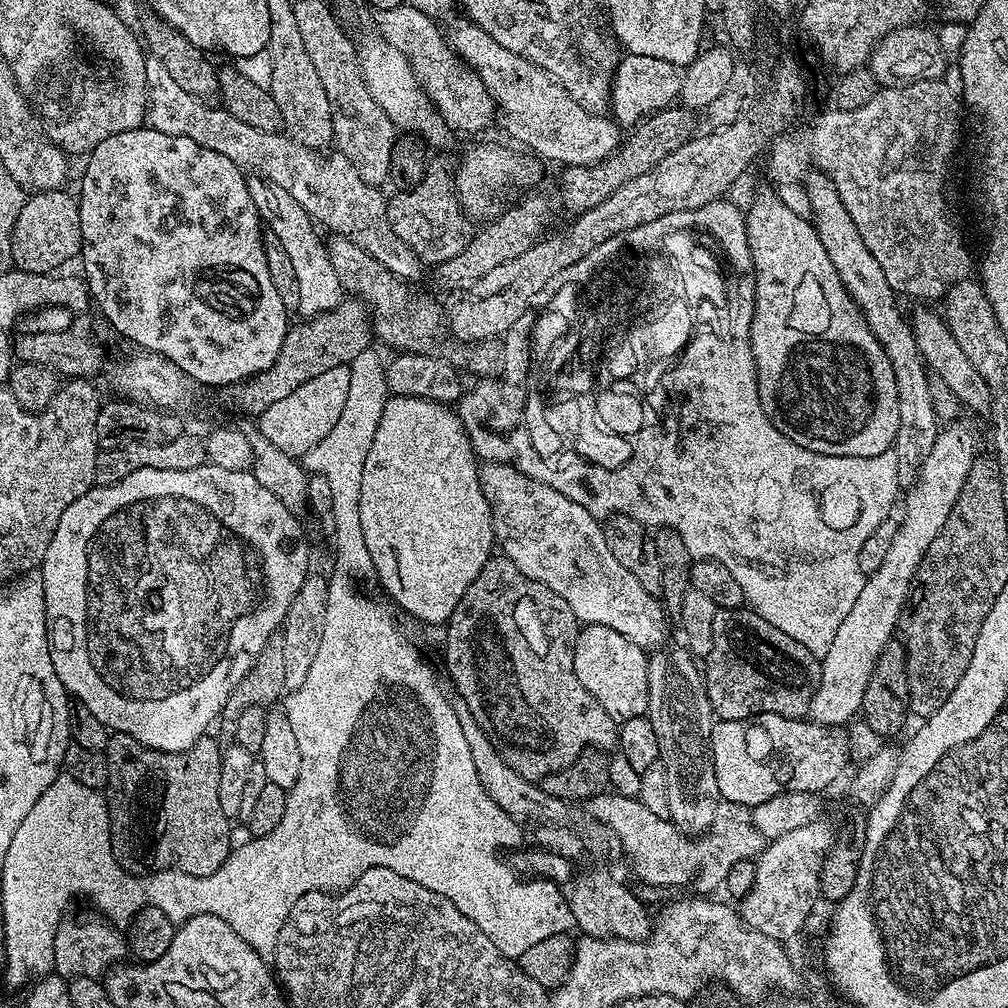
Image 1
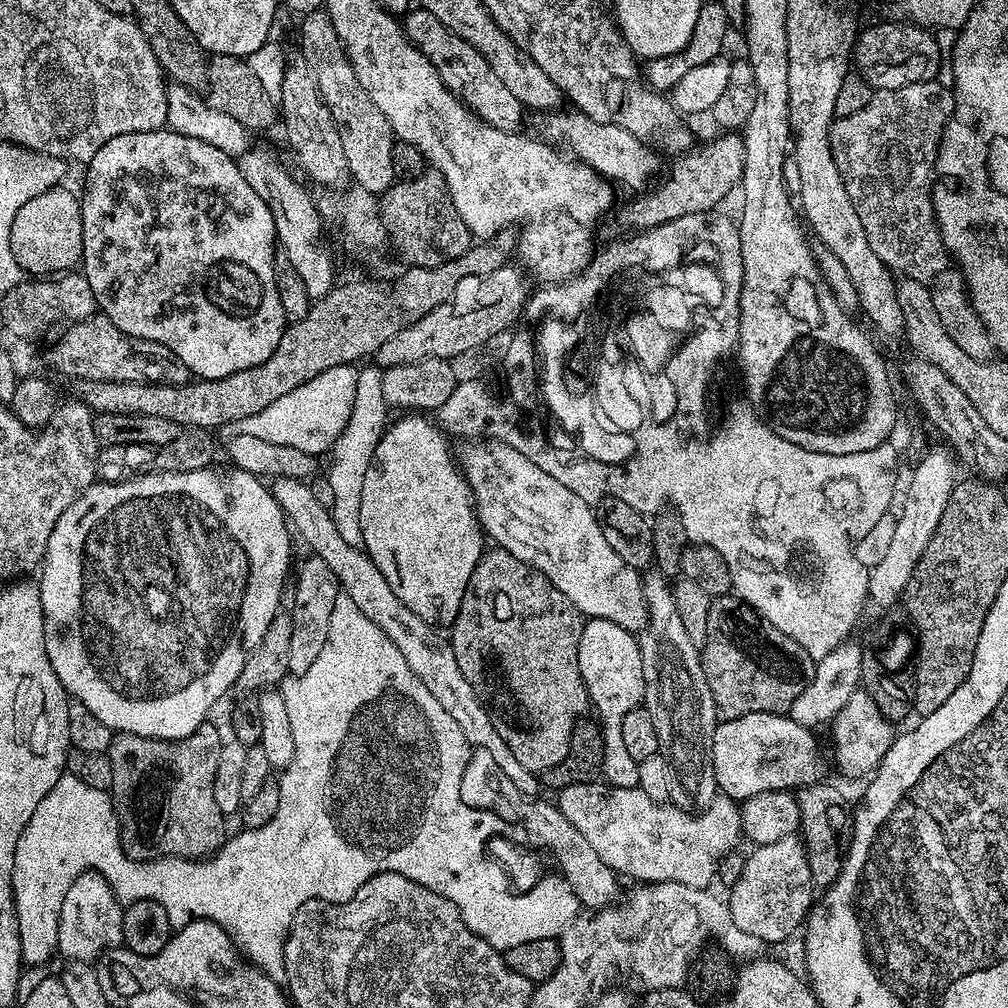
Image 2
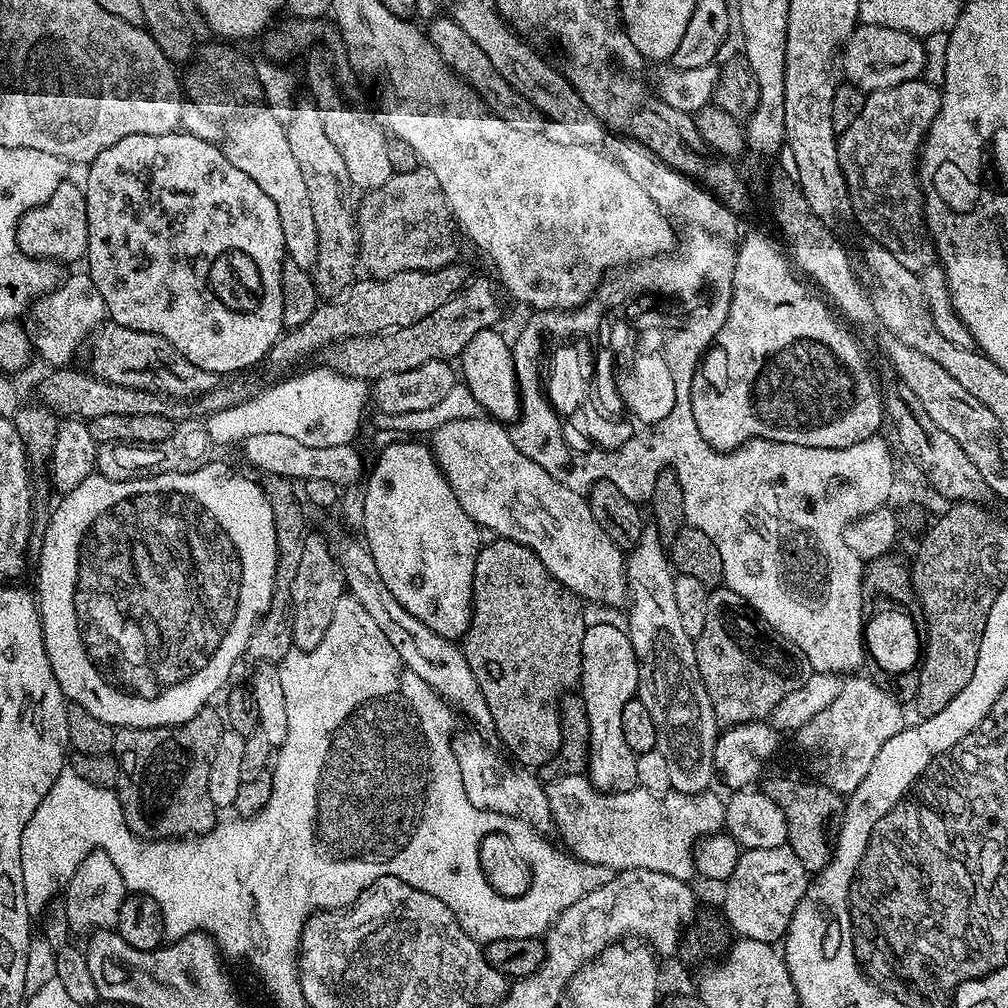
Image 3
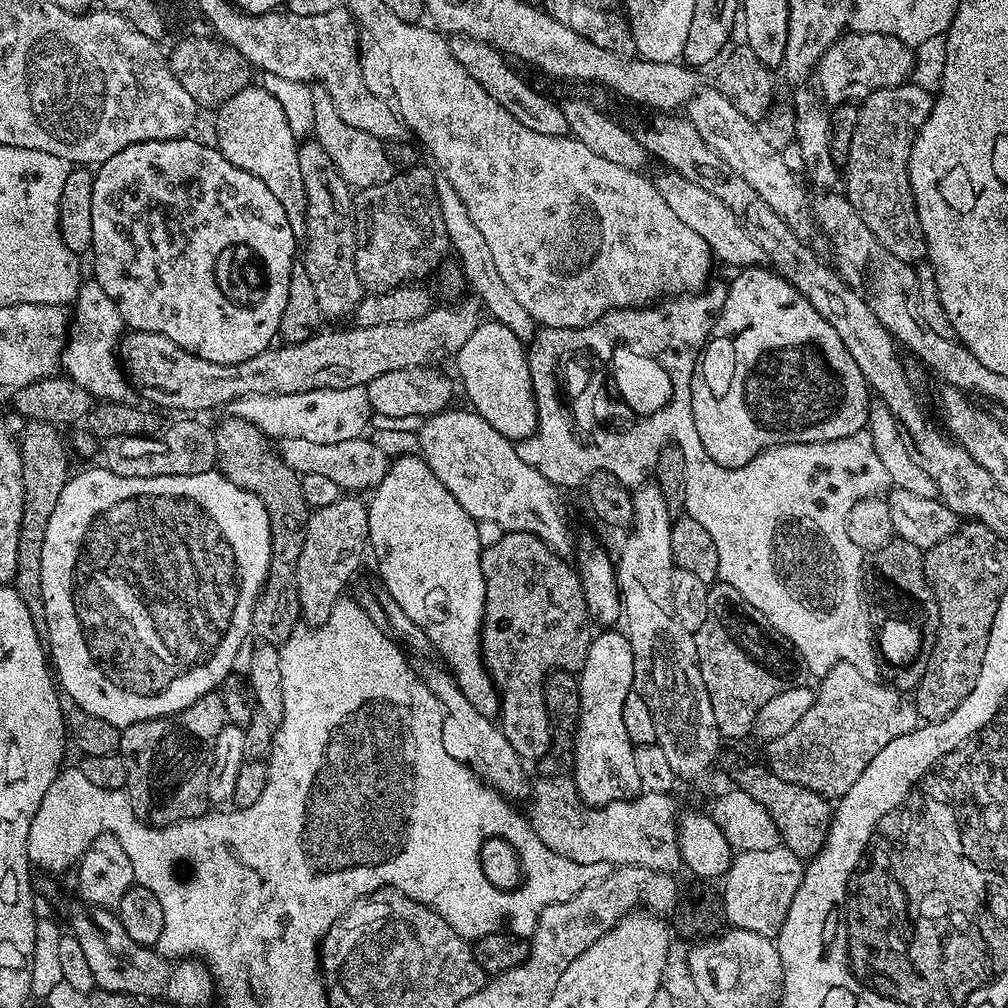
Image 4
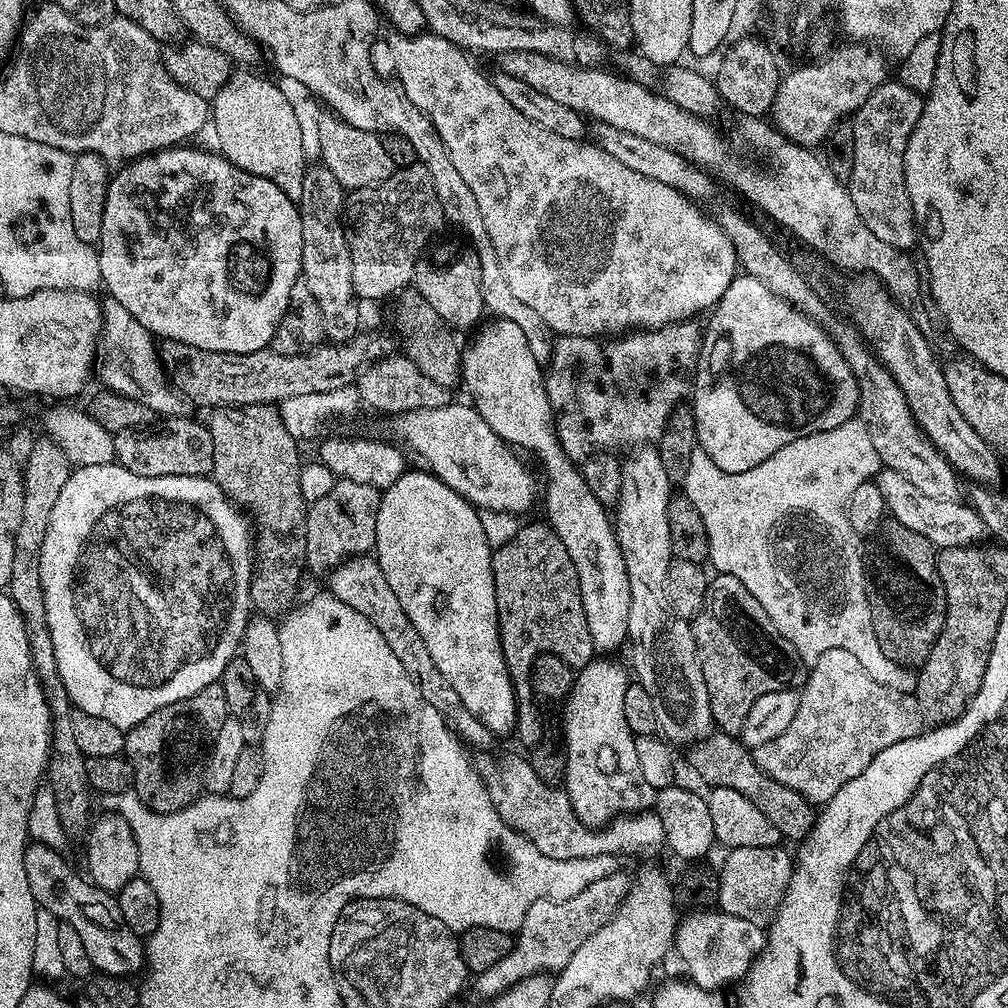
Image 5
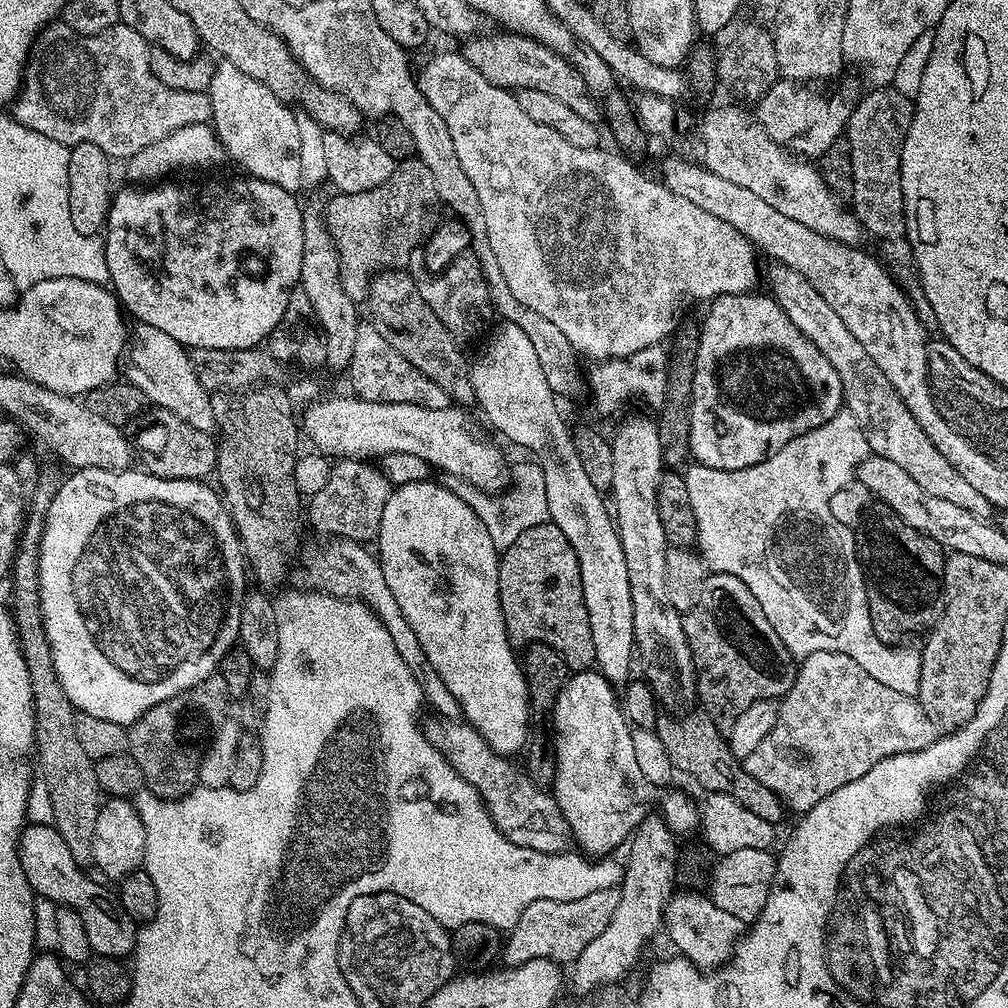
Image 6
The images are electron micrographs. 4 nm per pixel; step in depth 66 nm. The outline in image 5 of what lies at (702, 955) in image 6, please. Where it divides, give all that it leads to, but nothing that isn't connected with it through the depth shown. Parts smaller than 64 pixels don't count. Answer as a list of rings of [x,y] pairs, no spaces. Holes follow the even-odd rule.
[[[692,910],[688,916],[679,921],[676,926],[674,937],[674,952],[680,955],[680,960],[684,963],[687,979],[700,988],[708,992],[724,990],[727,984],[735,985],[744,979],[750,969],[752,962],[764,951],[766,943],[766,932],[761,925],[750,922],[746,918],[734,918],[734,914],[726,914],[719,910]]]

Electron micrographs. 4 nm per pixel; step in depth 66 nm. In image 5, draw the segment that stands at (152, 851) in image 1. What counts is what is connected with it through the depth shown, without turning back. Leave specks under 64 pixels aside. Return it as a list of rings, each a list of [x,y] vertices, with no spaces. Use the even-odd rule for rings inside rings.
[[[220,683],[211,684],[190,698],[154,710],[142,722],[127,729],[123,755],[132,767],[132,783],[138,799],[152,812],[177,812],[199,800],[204,787],[204,766],[222,722],[230,719],[226,693]]]

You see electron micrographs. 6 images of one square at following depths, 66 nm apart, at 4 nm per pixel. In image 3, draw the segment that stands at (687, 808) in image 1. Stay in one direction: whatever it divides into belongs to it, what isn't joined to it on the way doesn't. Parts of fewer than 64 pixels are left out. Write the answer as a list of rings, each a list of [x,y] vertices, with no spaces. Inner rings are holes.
[[[645,527],[640,543],[627,553],[624,570],[628,579],[628,624],[626,631],[634,646],[634,654],[638,662],[638,686],[636,696],[650,710],[650,718],[654,718],[656,731],[656,747],[666,758],[666,766],[670,766],[670,782],[672,791],[687,796],[696,796],[699,792],[709,791],[708,784],[714,778],[715,746],[718,737],[718,721],[714,714],[714,706],[710,706],[710,694],[706,694],[706,686],[698,674],[696,661],[696,645],[693,637],[686,634],[678,614],[678,601],[674,598],[674,582],[677,573],[669,560],[665,544],[660,541],[655,527]]]

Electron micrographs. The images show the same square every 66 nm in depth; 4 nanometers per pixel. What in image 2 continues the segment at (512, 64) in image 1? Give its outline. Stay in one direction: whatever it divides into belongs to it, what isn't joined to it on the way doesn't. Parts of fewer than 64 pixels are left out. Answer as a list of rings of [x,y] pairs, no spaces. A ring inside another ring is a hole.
[[[552,110],[545,115],[548,117],[544,120],[542,136],[548,144],[567,150],[575,159],[590,165],[609,181],[636,188],[632,190],[643,189],[649,183],[647,180],[659,170],[661,157],[649,145],[634,138],[630,130],[622,130],[622,126],[594,122],[594,118],[590,118],[587,112],[564,111]]]

